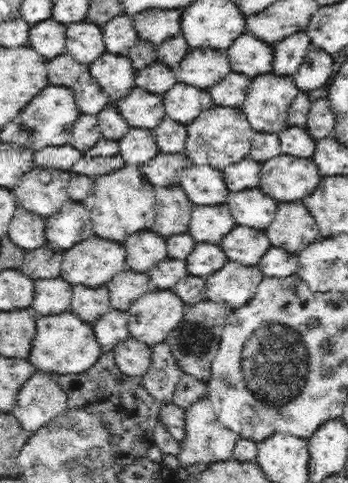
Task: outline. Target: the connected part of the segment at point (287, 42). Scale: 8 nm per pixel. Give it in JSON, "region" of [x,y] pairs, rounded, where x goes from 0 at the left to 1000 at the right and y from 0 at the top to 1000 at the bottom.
{"region":[[[882,64],[842,68],[784,93],[782,151],[799,155],[845,155],[874,130],[894,95]]]}

